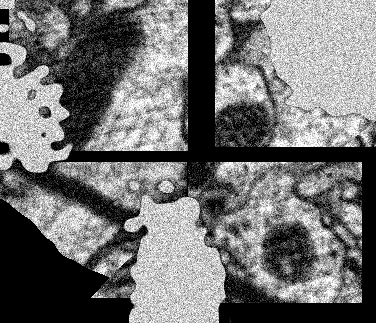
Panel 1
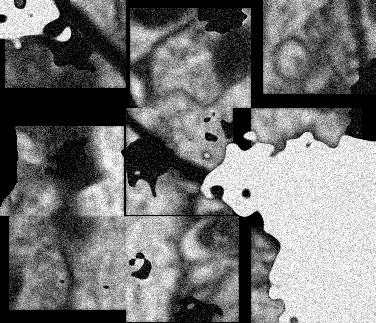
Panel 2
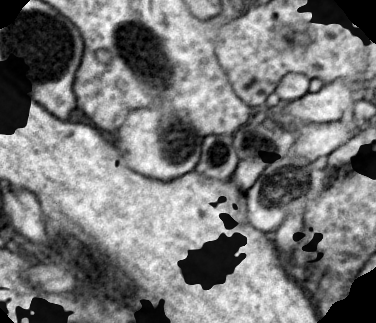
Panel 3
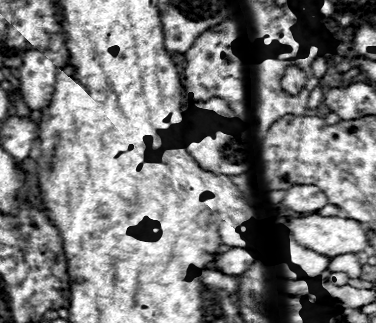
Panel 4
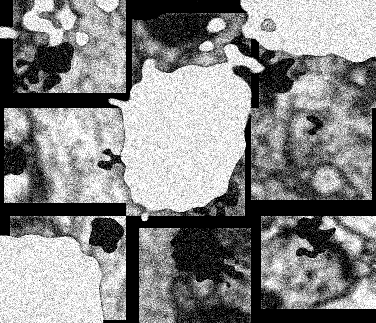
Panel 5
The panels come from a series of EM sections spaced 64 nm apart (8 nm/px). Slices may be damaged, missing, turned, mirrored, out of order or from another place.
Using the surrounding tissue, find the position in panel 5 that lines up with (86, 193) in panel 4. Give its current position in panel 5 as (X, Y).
(70, 182)

